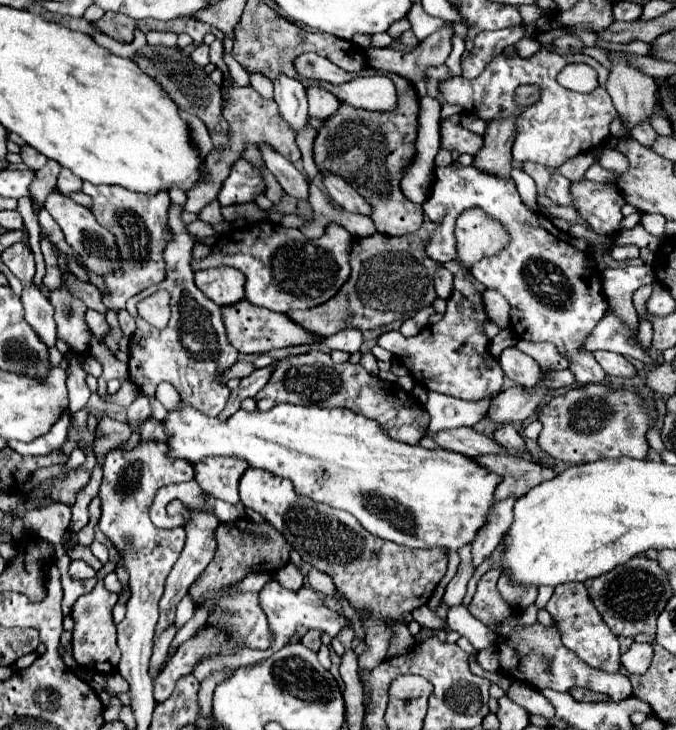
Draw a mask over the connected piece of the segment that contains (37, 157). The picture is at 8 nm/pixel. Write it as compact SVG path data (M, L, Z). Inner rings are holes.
M29 145L21 147L21 157L23 157L23 163L33 171L39 171L47 163L47 157L43 157L43 153L39 153L37 149L33 149Z

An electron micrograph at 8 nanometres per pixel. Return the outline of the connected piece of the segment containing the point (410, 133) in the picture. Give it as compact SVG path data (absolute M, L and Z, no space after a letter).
M383 73L395 79L397 107L393 111L375 113L355 107L339 107L339 111L325 121L329 139L315 139L313 153L321 169L333 171L349 181L351 187L371 205L371 219L383 235L407 235L415 233L423 223L423 207L409 201L401 191L401 179L405 169L415 159L419 97L409 81L395 73Z

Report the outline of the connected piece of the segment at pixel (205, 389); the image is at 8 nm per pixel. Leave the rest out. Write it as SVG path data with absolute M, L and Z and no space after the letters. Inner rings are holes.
M171 203L169 229L173 237L165 247L165 265L167 265L165 279L159 285L147 287L145 291L141 291L139 295L127 301L127 311L137 323L137 331L133 333L129 343L131 347L129 377L147 397L155 395L155 387L161 381L167 381L179 391L185 403L195 405L207 415L219 415L231 395L231 389L219 379L237 363L239 353L227 341L219 305L207 299L193 283L191 253L193 253L195 237L187 231L187 225L183 223L181 213L183 213L183 207ZM159 289L165 289L171 295L171 319L165 329L155 329L137 313L137 303Z

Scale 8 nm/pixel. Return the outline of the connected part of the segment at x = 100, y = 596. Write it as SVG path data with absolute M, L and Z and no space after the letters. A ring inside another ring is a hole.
M101 581L93 587L91 593L81 595L73 605L73 655L81 667L95 669L99 673L109 673L113 665L119 663L119 647L117 647L117 635L115 635L115 623L111 617L111 609L117 603L117 595L107 591Z

